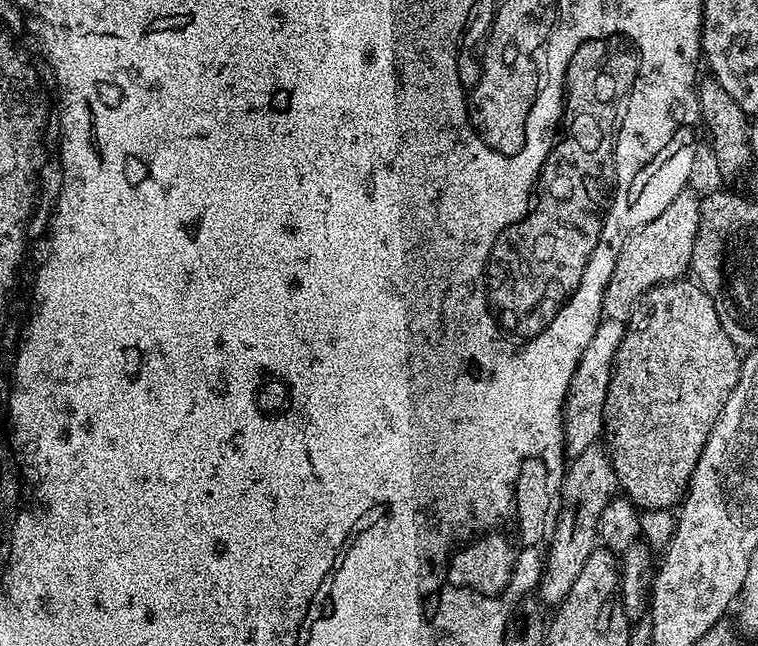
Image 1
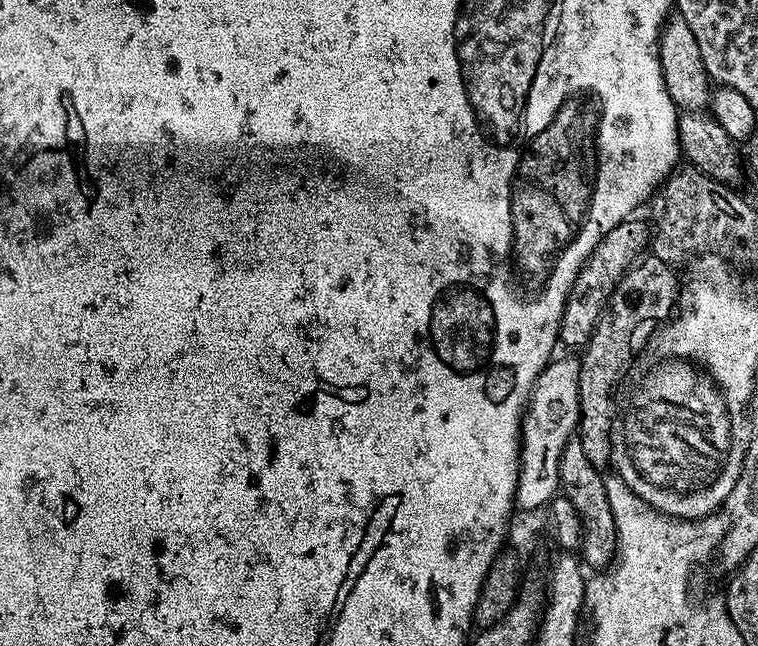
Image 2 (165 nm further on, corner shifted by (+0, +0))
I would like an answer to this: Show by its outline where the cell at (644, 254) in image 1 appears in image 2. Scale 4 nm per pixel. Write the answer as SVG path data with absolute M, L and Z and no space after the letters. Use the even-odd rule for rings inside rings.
M629 218L618 226L614 226L614 230L610 230L610 234L601 238L594 254L590 254L590 258L582 266L582 270L570 290L568 301L564 303L559 343L563 347L564 344L568 347L565 349L576 350L587 344L589 338L592 337L592 332L596 329L596 324L600 321L600 313L604 311L608 300L614 294L618 282L624 273L636 263L641 253L649 247L649 225L647 223L644 225L642 221L636 219Z

